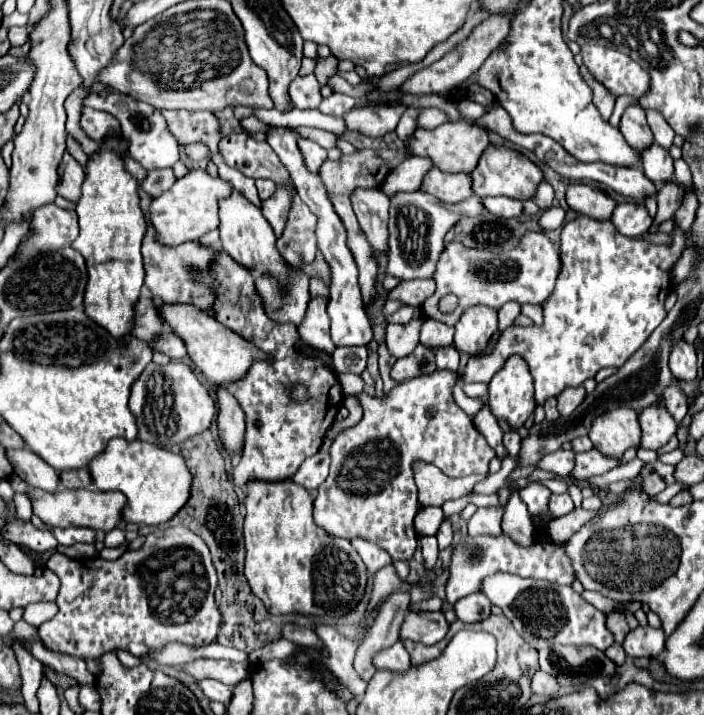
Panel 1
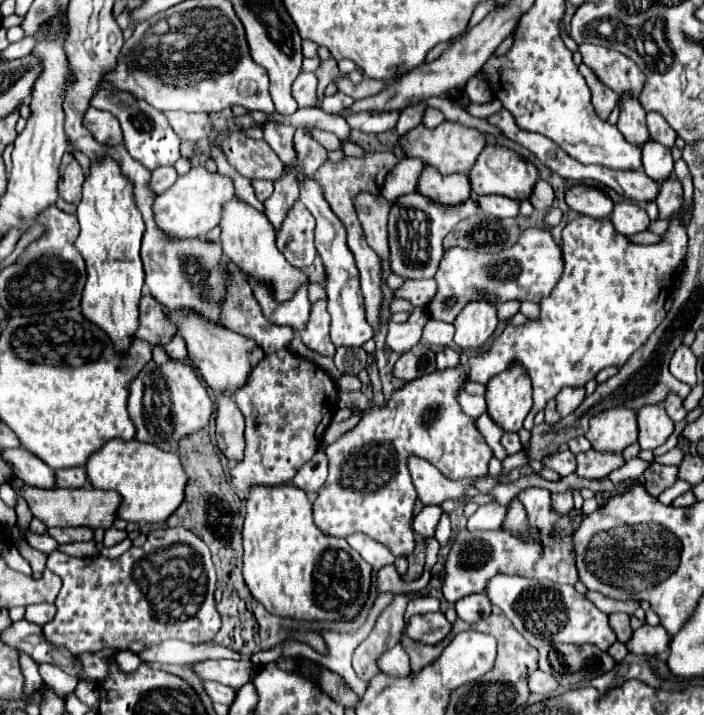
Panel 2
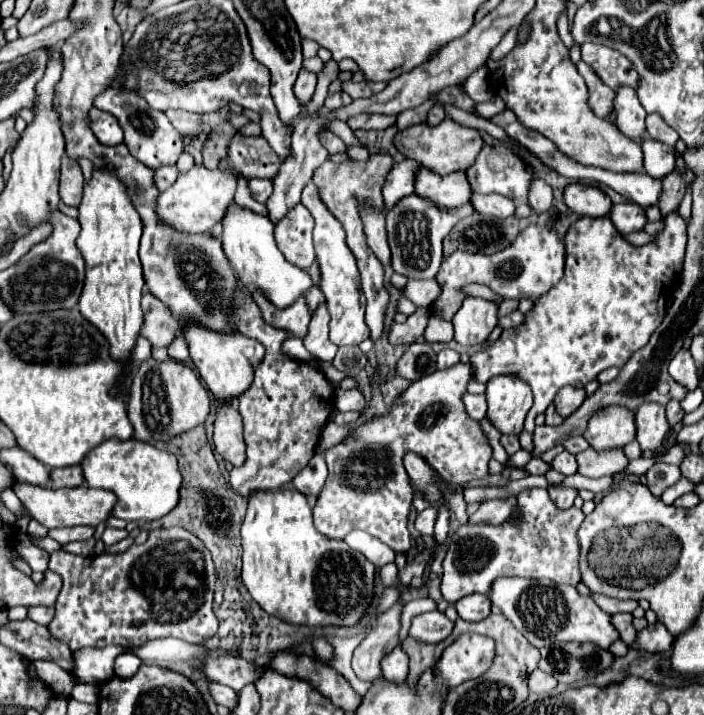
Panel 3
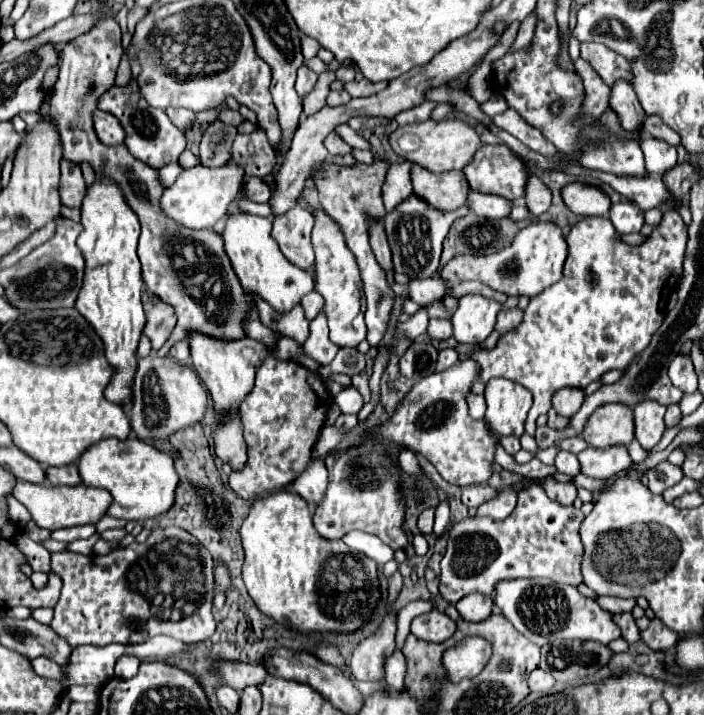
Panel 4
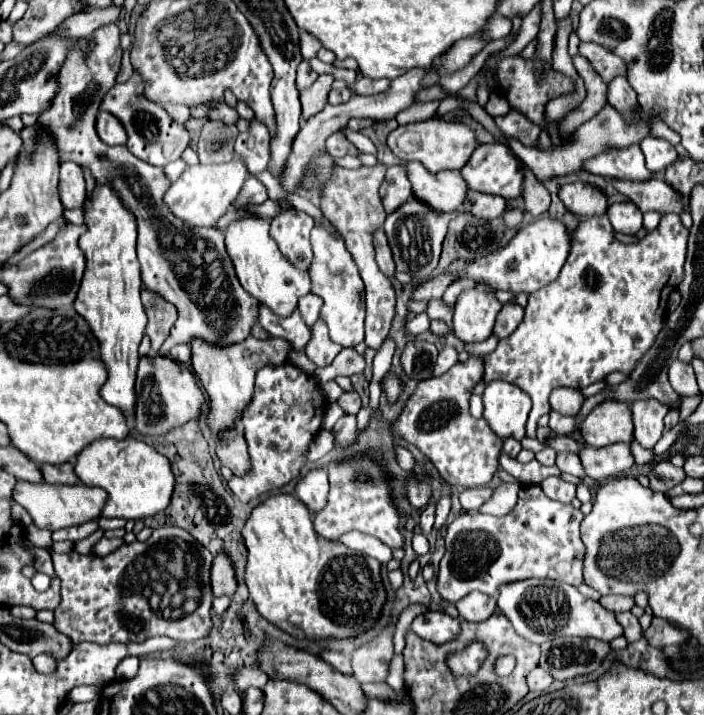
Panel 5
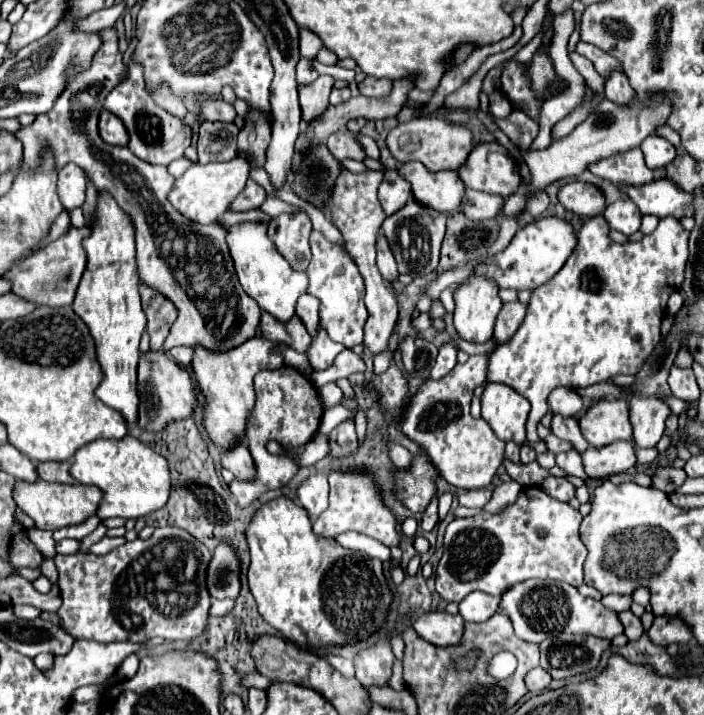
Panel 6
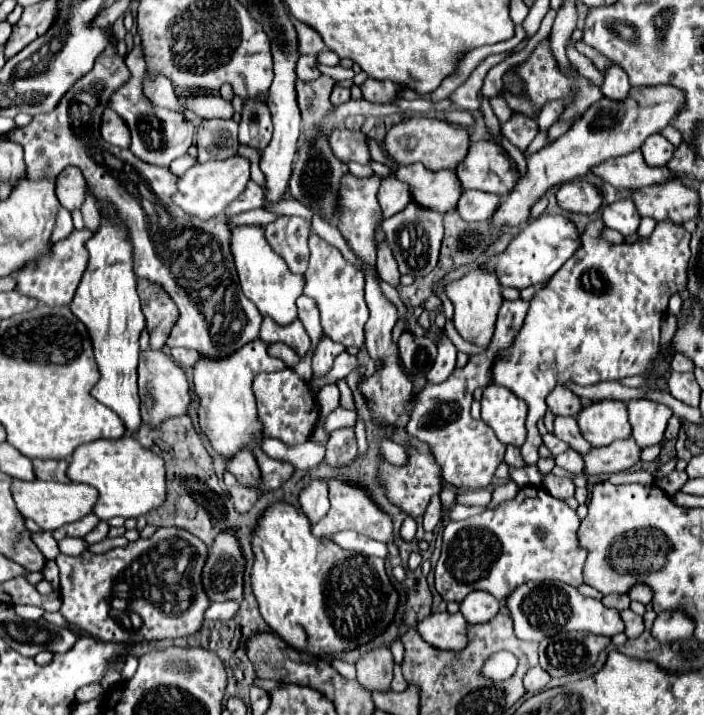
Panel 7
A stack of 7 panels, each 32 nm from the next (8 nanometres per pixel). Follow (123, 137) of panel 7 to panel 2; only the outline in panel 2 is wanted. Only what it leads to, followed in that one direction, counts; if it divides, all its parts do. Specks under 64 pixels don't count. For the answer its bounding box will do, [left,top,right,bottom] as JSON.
[84,108,122,146]

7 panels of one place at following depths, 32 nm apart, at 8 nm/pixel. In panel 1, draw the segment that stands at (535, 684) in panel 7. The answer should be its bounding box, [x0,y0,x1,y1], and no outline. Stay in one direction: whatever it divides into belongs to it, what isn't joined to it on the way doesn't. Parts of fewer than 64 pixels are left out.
[532,670,558,696]

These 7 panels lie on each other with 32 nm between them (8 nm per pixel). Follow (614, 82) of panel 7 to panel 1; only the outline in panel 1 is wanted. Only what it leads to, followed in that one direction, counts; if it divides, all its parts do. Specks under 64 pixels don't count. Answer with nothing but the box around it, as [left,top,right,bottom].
[620,104,652,150]

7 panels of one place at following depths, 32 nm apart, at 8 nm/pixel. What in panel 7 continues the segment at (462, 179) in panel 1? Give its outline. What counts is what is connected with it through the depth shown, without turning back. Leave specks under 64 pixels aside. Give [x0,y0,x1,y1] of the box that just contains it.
[396,164,462,214]

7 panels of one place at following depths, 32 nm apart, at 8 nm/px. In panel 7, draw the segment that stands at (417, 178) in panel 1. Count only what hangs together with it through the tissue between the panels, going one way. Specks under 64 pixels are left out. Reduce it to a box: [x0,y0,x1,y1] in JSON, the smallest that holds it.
[378,176,410,220]

